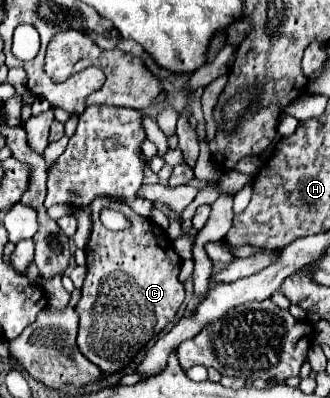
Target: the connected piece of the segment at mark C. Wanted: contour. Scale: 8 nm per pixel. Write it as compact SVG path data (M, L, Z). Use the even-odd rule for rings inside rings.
M101 196L89 208L93 232L85 246L87 278L81 288L81 300L75 306L81 318L77 346L87 360L103 372L113 374L123 370L175 318L185 300L185 288L179 282L181 258L165 232L151 220L137 216L127 204L117 204ZM103 208L123 212L133 226L123 232L107 230L99 220Z

